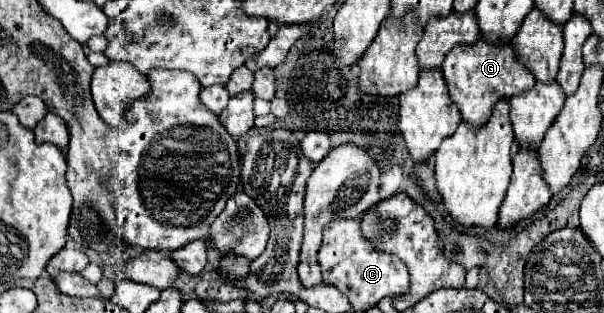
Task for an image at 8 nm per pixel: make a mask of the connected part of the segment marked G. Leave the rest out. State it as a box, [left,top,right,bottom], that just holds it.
[442,38,536,126]

